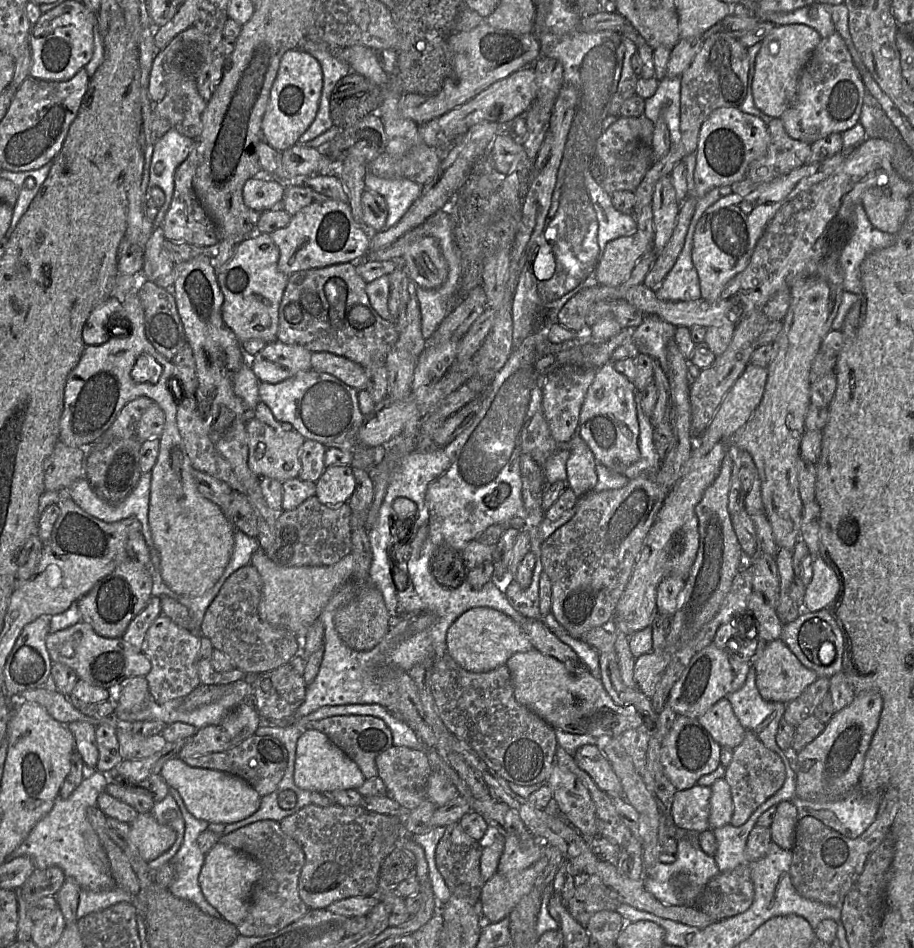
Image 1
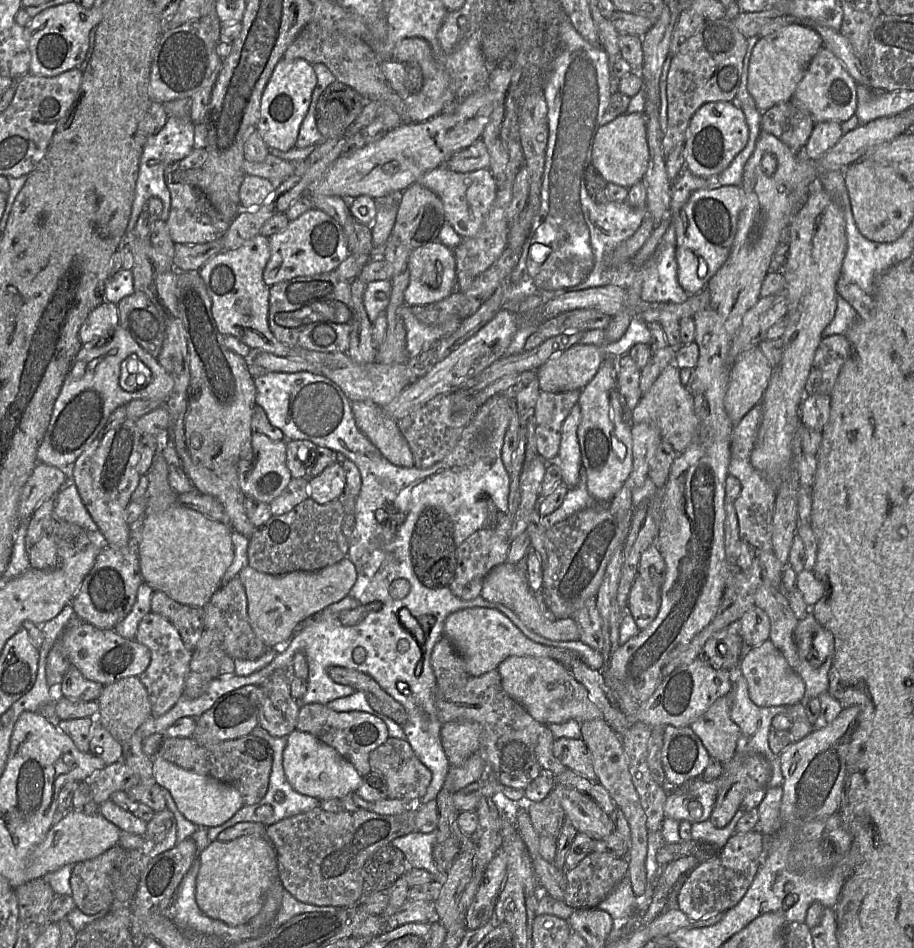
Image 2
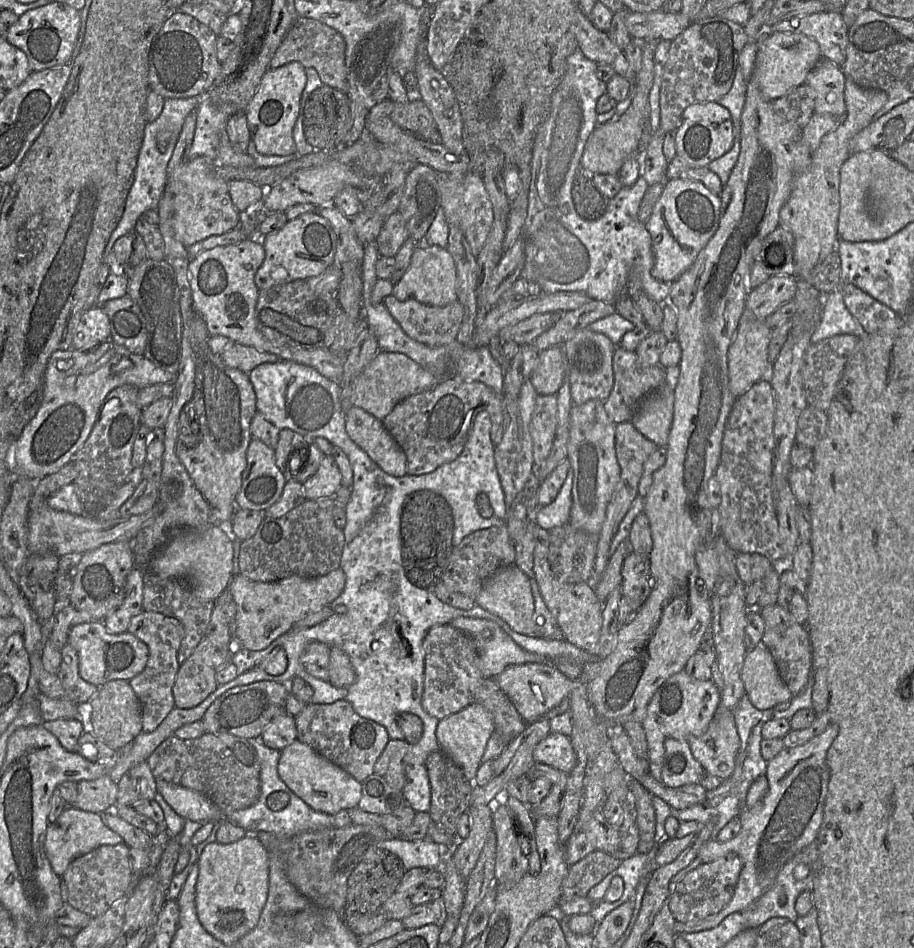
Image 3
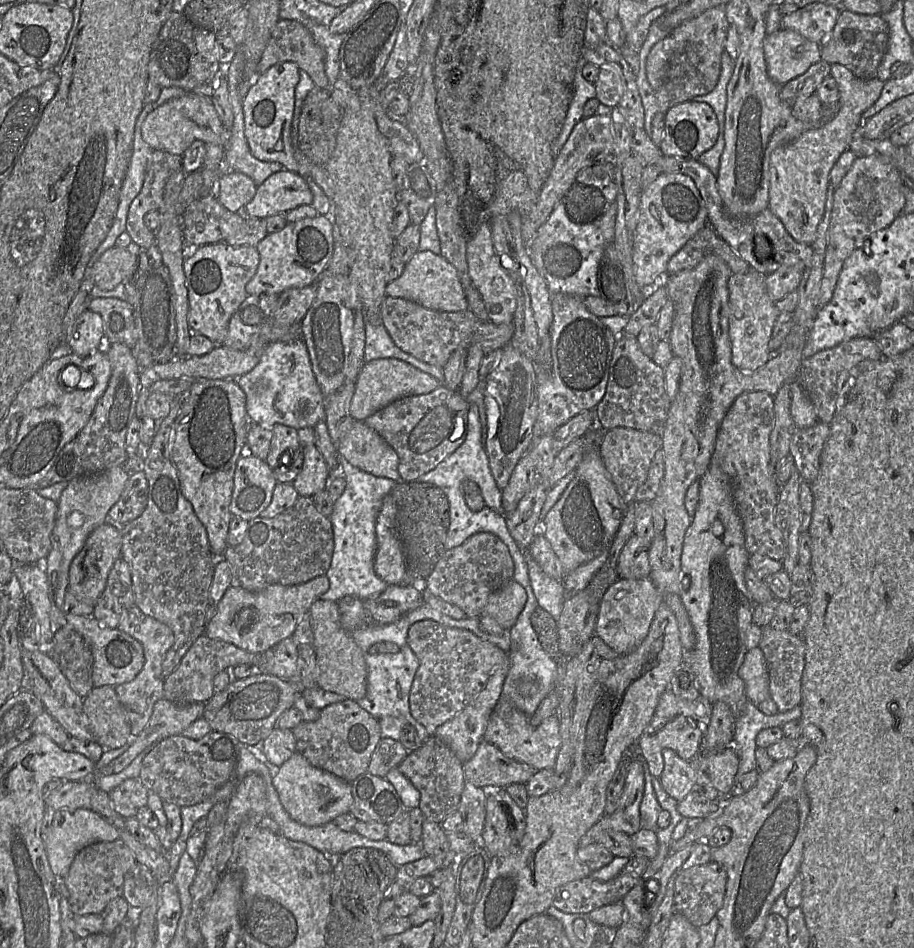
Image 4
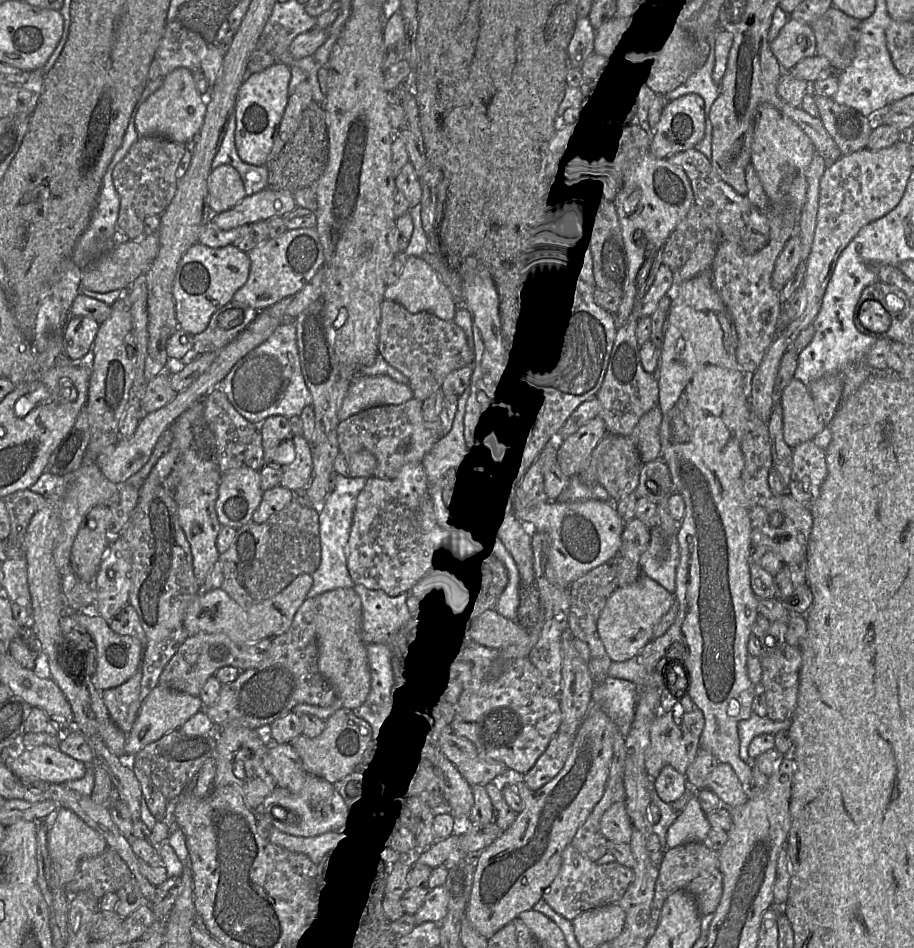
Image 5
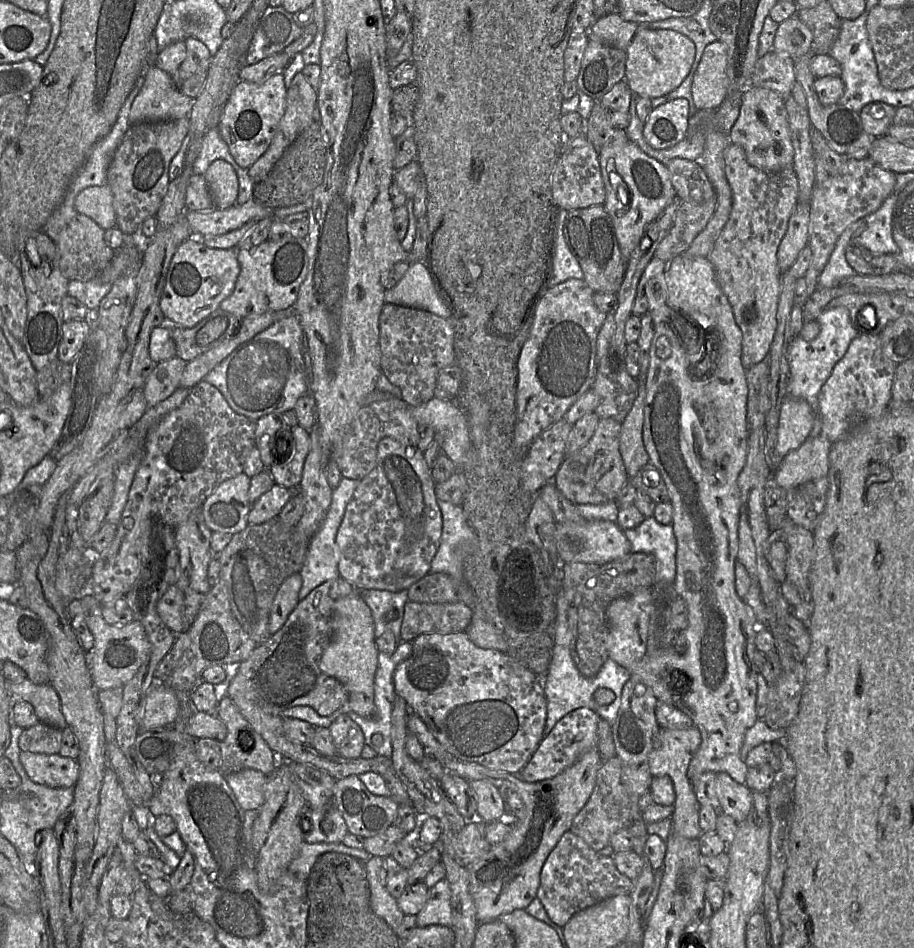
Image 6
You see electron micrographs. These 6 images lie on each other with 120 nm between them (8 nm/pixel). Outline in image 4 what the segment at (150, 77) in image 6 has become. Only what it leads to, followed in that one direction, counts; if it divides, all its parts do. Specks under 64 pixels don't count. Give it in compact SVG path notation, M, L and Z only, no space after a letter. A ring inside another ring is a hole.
M188 93L182 97L170 99L151 111L142 124L142 137L153 150L175 155L183 155L195 140L201 140L206 144L222 145L225 153L228 131L224 128L211 97Z

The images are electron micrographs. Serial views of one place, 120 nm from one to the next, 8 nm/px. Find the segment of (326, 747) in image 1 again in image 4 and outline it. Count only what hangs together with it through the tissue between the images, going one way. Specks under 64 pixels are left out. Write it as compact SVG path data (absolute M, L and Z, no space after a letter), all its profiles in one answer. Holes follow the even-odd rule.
M297 751L275 769L272 783L283 808L289 816L305 826L314 827L332 822L337 816L350 812L353 804L350 783L312 766Z

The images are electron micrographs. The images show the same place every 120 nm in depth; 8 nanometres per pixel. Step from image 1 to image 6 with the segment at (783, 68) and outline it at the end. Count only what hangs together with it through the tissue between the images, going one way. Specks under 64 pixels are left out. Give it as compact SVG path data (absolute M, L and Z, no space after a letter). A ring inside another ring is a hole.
M796 16L778 24L772 50L778 54L796 58L811 51L812 34Z

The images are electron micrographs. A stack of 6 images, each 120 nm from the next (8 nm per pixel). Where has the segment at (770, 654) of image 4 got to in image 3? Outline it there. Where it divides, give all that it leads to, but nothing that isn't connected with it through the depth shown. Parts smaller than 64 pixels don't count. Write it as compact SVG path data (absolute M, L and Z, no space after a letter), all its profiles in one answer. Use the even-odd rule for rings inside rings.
M777 603L759 611L765 622L761 641L770 650L779 674L792 695L797 696L804 690L812 675L812 649L809 631L805 625L799 624L794 619L788 608L784 608Z

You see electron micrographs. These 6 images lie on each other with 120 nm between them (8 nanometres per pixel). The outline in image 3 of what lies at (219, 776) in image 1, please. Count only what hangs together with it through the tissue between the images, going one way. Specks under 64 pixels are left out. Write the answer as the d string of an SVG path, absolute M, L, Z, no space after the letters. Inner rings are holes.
M164 780L156 781L156 785L165 801L185 820L207 823L223 819L222 810L201 793Z

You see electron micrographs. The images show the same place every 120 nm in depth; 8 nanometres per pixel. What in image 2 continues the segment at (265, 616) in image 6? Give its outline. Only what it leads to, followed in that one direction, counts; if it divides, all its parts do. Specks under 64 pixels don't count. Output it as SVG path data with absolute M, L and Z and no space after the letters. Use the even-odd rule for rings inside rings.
M308 498L288 513L273 515L250 536L248 565L259 572L282 575L298 570L316 571L335 564L348 552L349 540L341 528L345 514L340 499L318 504Z

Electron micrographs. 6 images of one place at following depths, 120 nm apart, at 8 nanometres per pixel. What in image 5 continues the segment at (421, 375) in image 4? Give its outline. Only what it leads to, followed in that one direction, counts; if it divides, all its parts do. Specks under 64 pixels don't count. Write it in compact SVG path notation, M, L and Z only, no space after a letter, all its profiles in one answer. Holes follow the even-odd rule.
M386 375L356 376L344 398L338 417L343 421L365 409L380 405L399 405L414 398L409 385Z

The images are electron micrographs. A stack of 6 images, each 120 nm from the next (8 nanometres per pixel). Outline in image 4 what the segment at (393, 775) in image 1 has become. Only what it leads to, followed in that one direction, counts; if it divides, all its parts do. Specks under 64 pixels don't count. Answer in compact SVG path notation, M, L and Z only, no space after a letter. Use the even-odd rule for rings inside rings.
M381 738L371 756L367 772L385 778L388 772L397 767L407 754L408 751L399 740Z

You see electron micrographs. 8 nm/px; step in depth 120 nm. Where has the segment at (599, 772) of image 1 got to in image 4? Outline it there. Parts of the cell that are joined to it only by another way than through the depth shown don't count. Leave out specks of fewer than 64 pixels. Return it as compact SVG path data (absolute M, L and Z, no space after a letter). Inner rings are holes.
M497 703L488 721L483 741L494 744L505 756L528 764L535 770L553 769L561 747L559 717L554 714L540 725L533 726L530 717L522 711L509 704Z

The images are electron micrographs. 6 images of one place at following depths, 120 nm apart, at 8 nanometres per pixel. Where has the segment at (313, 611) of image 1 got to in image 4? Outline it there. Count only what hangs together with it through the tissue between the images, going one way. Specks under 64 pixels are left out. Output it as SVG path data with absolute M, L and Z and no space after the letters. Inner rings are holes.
M317 576L296 585L273 584L261 591L229 587L220 600L215 616L206 624L204 634L250 653L264 652L290 637L311 604L329 589L327 576Z

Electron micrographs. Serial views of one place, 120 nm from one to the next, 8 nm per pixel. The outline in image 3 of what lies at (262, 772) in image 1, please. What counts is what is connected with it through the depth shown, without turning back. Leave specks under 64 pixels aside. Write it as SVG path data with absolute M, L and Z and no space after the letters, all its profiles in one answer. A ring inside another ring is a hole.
M205 733L195 739L171 736L146 760L155 781L164 780L195 790L216 804L224 813L248 808L260 796L261 762L248 739L231 734Z

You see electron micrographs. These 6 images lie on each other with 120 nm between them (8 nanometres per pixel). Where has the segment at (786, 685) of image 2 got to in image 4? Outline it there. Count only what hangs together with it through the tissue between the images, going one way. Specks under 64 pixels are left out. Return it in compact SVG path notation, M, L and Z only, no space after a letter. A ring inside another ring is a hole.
M759 646L748 650L739 669L739 675L745 683L746 695L749 701L759 705L770 697L768 665Z

